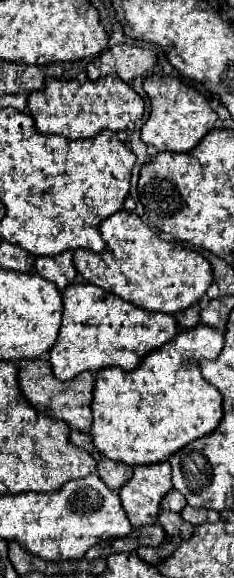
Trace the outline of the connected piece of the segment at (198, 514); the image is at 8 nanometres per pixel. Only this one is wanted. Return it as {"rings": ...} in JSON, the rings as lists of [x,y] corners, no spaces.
{"rings":[[[186,506],[186,508],[180,512],[180,516],[182,516],[186,522],[194,524],[194,526],[206,522],[206,510],[204,510],[204,508],[192,508],[192,506]]]}

